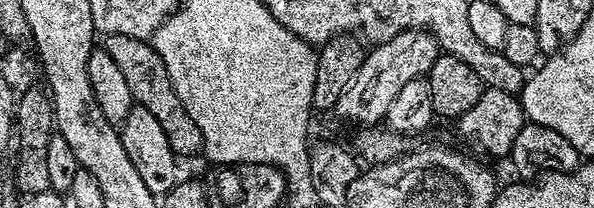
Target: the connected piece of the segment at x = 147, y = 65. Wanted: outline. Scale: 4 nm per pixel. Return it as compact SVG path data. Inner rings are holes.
M109 34L102 39L102 49L117 60L117 68L121 68L125 76L125 84L129 84L129 92L132 99L138 105L149 108L150 114L157 119L157 124L161 124L161 132L165 132L165 137L169 139L169 148L180 159L191 158L203 154L203 137L201 128L193 124L190 116L183 111L181 100L177 100L177 92L173 92L173 84L169 80L169 72L157 56L154 45L150 41L134 38L133 36L121 36L120 34Z

